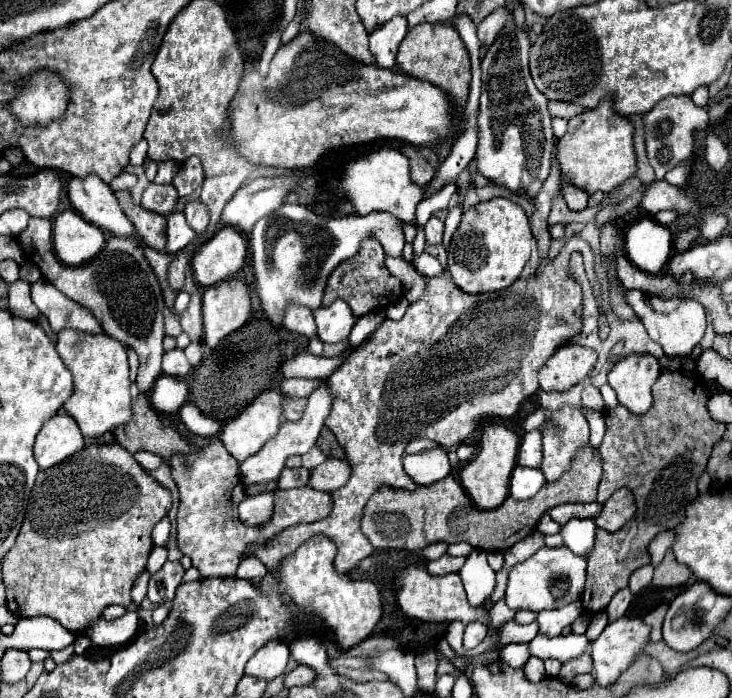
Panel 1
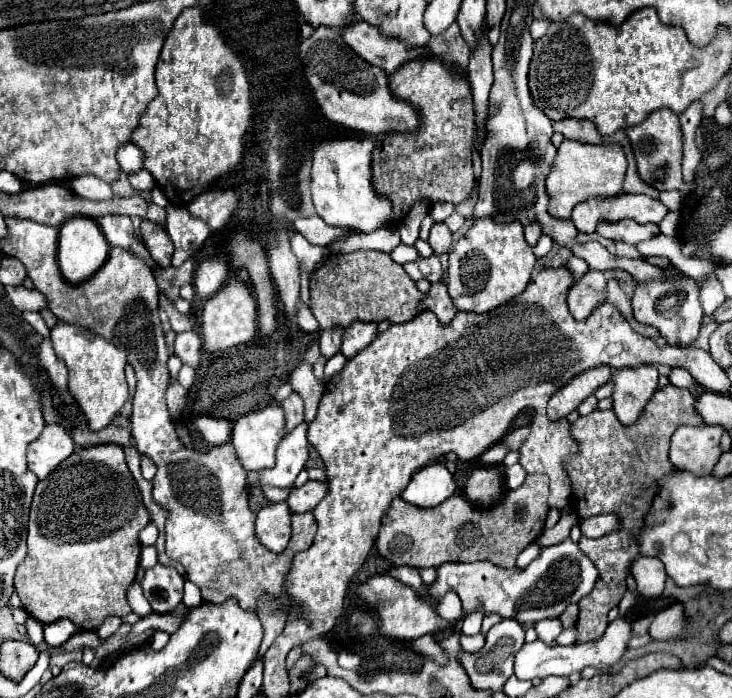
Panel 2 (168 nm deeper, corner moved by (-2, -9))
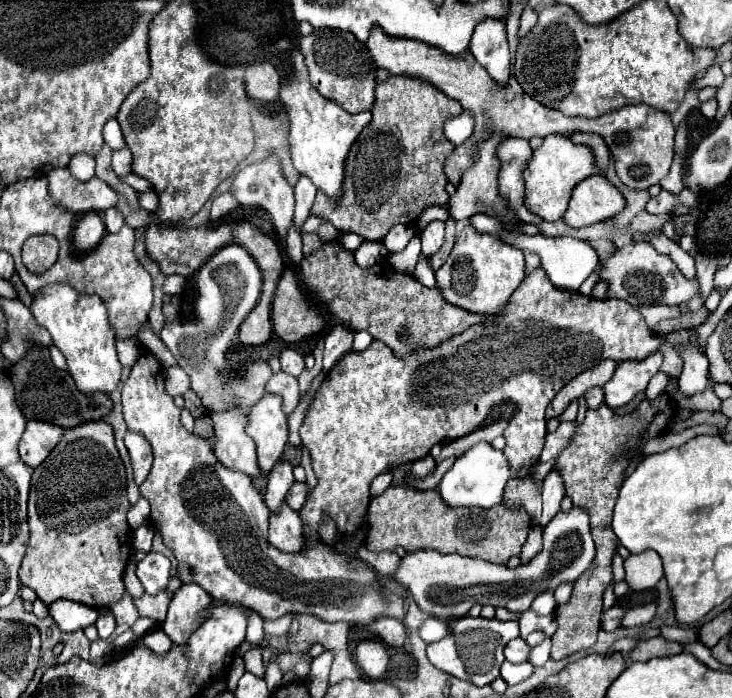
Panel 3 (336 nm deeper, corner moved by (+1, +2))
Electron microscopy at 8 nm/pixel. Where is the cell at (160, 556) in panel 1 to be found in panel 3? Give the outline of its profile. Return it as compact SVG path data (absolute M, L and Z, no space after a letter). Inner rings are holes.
M147 524L133 532L133 548L135 550L149 552L151 550L151 540L153 540L153 528L147 526Z

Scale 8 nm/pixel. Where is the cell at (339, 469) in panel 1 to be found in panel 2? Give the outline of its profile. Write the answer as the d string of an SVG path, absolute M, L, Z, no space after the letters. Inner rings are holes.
M308 481L302 487L296 487L290 491L286 503L292 513L308 513L312 511L326 495L328 487L322 481Z

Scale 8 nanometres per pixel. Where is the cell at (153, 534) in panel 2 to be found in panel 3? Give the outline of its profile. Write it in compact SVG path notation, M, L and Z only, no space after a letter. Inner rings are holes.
M139 498L139 502L135 506L131 506L131 510L127 514L127 522L133 530L143 524L149 524L149 504L145 498Z

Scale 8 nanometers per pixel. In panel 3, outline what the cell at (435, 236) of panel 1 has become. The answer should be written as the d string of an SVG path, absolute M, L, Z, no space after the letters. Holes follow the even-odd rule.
M433 220L423 232L421 232L421 242L423 242L423 254L433 256L441 246L445 238L445 222Z

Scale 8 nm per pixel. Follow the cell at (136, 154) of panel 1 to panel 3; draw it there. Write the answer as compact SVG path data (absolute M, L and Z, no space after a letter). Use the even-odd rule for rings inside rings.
M111 118L105 128L103 128L103 138L105 138L105 144L111 148L111 150L121 150L125 148L125 140L123 140L123 132L119 128L119 122L115 118Z

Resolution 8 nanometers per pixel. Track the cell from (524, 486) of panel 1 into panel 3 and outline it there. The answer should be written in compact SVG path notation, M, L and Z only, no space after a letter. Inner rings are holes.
M479 442L471 450L467 450L463 456L457 458L453 468L443 476L441 484L437 486L441 498L449 506L479 506L479 508L491 508L501 502L503 488L507 480L513 478L509 460L503 454L503 450L495 450L487 442Z

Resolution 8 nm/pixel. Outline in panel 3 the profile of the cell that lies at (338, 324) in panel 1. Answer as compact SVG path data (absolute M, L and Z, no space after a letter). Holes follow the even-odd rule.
M301 176L295 186L295 220L293 220L293 226L301 236L303 236L303 224L311 216L311 206L313 206L315 194L317 194L317 190L311 184L311 180Z

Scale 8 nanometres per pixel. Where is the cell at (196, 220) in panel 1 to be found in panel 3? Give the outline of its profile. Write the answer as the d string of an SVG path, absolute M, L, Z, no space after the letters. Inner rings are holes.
M275 158L253 162L251 166L245 166L241 172L237 172L235 178L233 178L229 194L233 194L233 198L241 206L261 206L273 220L272 224L275 224L275 228L277 228L277 236L281 240L287 240L287 234L289 234L289 228L291 228L291 222L293 222L295 200L293 200L293 188L283 178L279 162Z

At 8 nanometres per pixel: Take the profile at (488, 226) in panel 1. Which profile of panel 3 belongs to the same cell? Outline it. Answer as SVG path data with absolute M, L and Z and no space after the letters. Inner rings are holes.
M467 224L457 236L449 258L435 272L435 276L437 286L447 302L465 308L467 312L495 314L505 306L509 296L525 278L523 250L503 242L499 236L477 232L471 224Z

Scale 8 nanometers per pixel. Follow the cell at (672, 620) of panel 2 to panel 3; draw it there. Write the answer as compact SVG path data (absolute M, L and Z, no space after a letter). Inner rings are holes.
M643 604L637 608L627 610L627 616L623 618L623 626L625 628L633 628L633 626L645 626L655 618L657 606L655 604Z

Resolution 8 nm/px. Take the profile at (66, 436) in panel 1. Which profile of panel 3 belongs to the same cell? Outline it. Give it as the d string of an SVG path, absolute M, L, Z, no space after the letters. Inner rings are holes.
M29 420L19 442L19 454L25 464L37 468L57 446L63 436L63 428L43 422L43 420Z

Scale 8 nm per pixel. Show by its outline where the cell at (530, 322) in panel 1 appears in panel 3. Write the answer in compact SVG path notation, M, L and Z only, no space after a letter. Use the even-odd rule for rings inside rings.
M539 266L525 276L511 300L499 312L497 320L473 324L465 332L451 336L435 348L417 348L409 356L399 358L387 344L373 340L365 350L359 352L359 356L357 352L347 352L325 376L323 388L319 388L319 396L315 396L315 402L311 402L311 408L307 410L299 430L301 442L311 452L313 472L319 480L299 510L299 518L303 526L313 530L319 530L321 522L331 518L337 526L337 532L345 538L351 538L367 516L371 500L369 486L375 476L427 456L435 442L455 440L471 434L483 426L483 420L495 406L511 400L517 402L519 410L505 430L505 454L509 456L513 470L525 470L527 474L509 480L501 504L507 504L509 508L523 508L531 516L533 524L539 524L543 482L535 482L533 468L539 464L547 436L547 404L571 378L575 378L579 372L585 372L587 368L593 368L599 364L599 360L645 360L663 344L665 336L649 330L643 316L629 302L619 298L593 300L579 292L555 288L547 272Z

